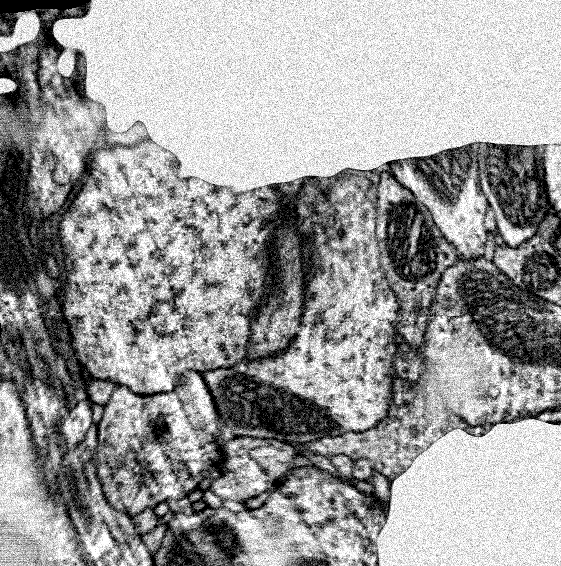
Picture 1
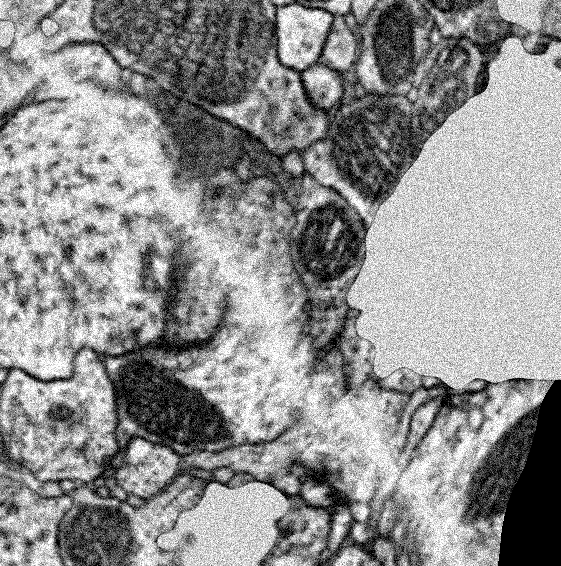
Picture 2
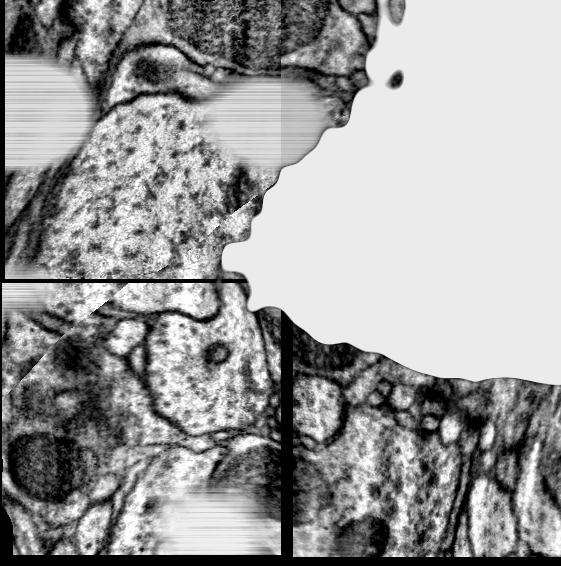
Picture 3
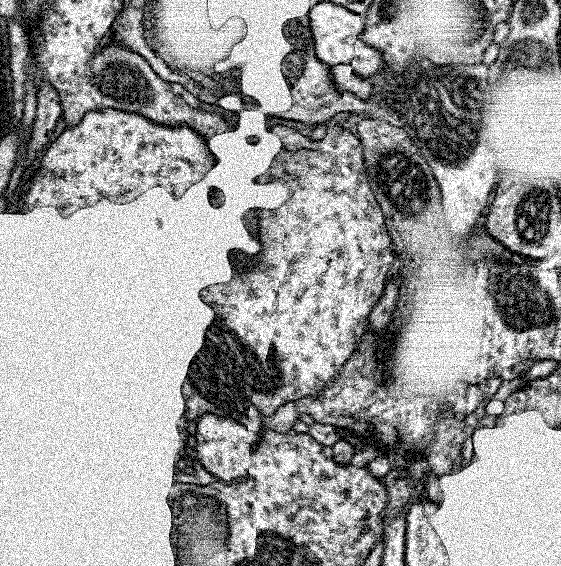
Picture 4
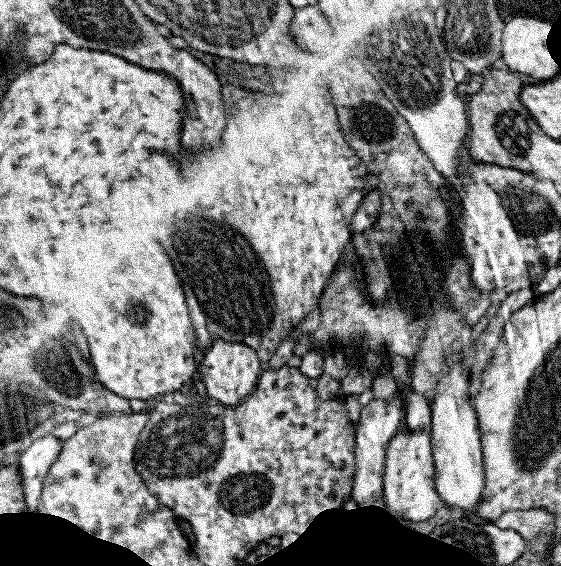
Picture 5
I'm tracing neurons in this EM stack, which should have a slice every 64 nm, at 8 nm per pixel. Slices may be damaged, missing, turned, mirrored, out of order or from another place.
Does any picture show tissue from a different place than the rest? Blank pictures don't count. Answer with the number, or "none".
none

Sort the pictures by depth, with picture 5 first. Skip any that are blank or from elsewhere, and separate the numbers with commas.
5, 4, 3, 2, 1

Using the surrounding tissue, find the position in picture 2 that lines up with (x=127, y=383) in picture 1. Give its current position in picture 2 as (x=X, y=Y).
(x=23, y=366)

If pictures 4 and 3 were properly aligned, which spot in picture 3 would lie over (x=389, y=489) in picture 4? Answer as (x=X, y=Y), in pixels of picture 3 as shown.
(x=459, y=454)

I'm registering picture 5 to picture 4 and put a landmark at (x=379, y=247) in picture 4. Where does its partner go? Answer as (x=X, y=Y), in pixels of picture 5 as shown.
(x=353, y=175)

